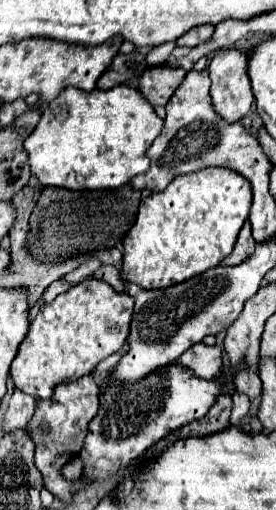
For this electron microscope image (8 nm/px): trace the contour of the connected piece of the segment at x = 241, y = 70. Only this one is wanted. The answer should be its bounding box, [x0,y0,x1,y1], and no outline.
[209,48,253,122]

